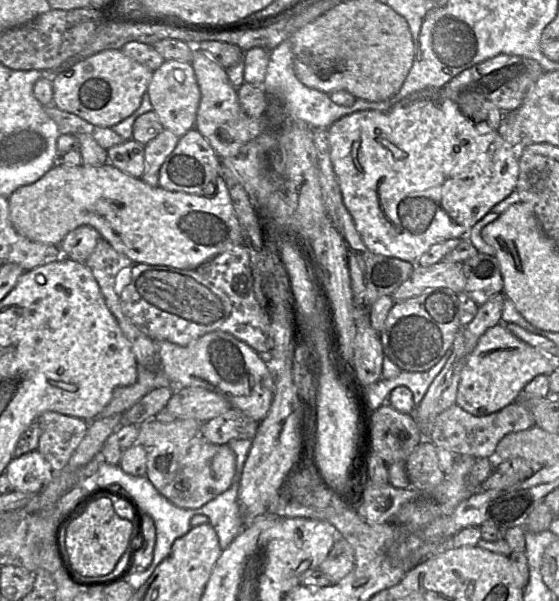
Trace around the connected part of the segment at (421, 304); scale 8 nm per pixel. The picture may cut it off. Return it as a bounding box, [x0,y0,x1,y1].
[379,288,461,372]

